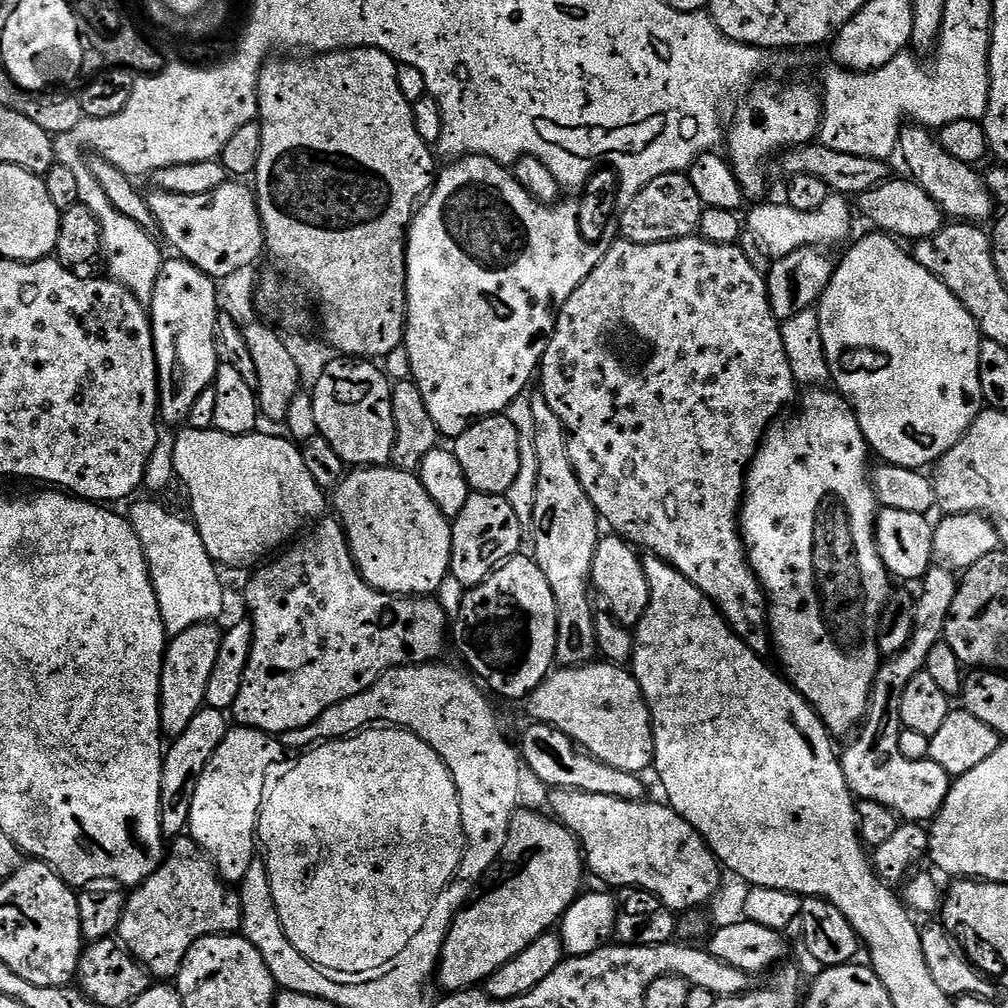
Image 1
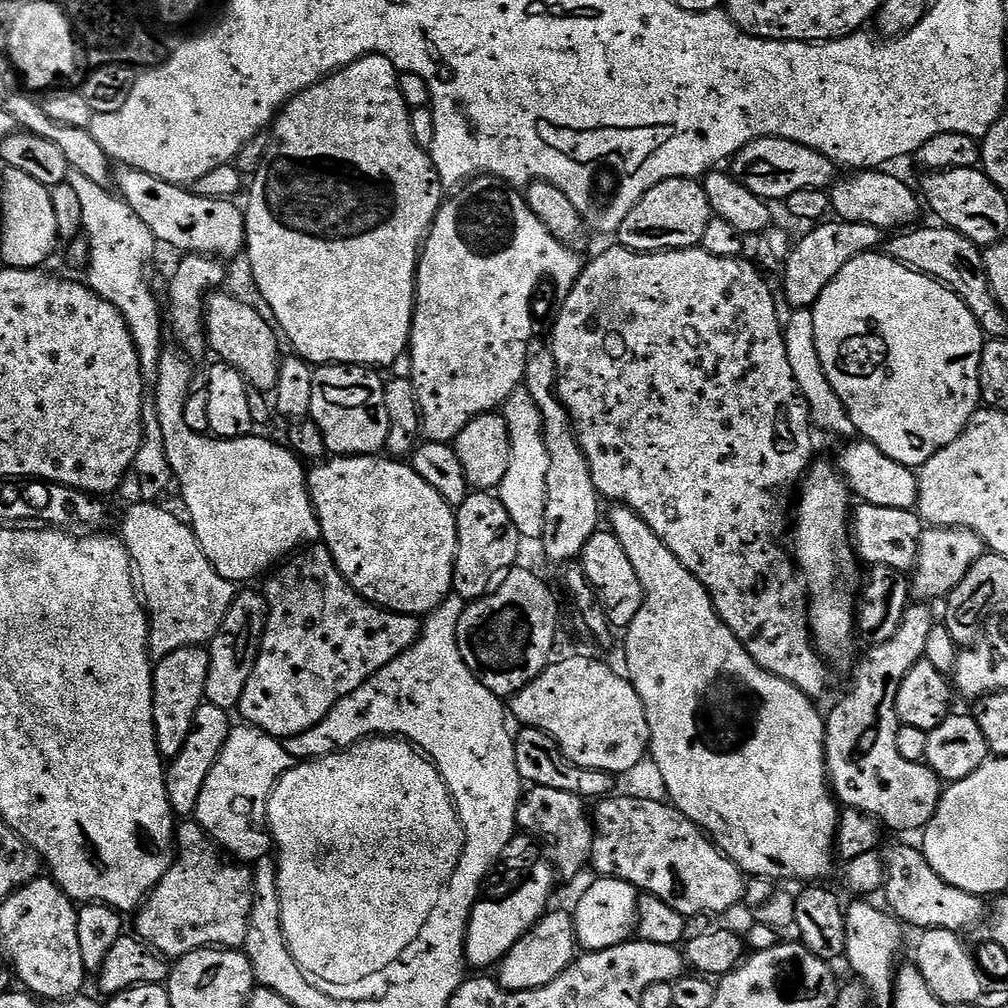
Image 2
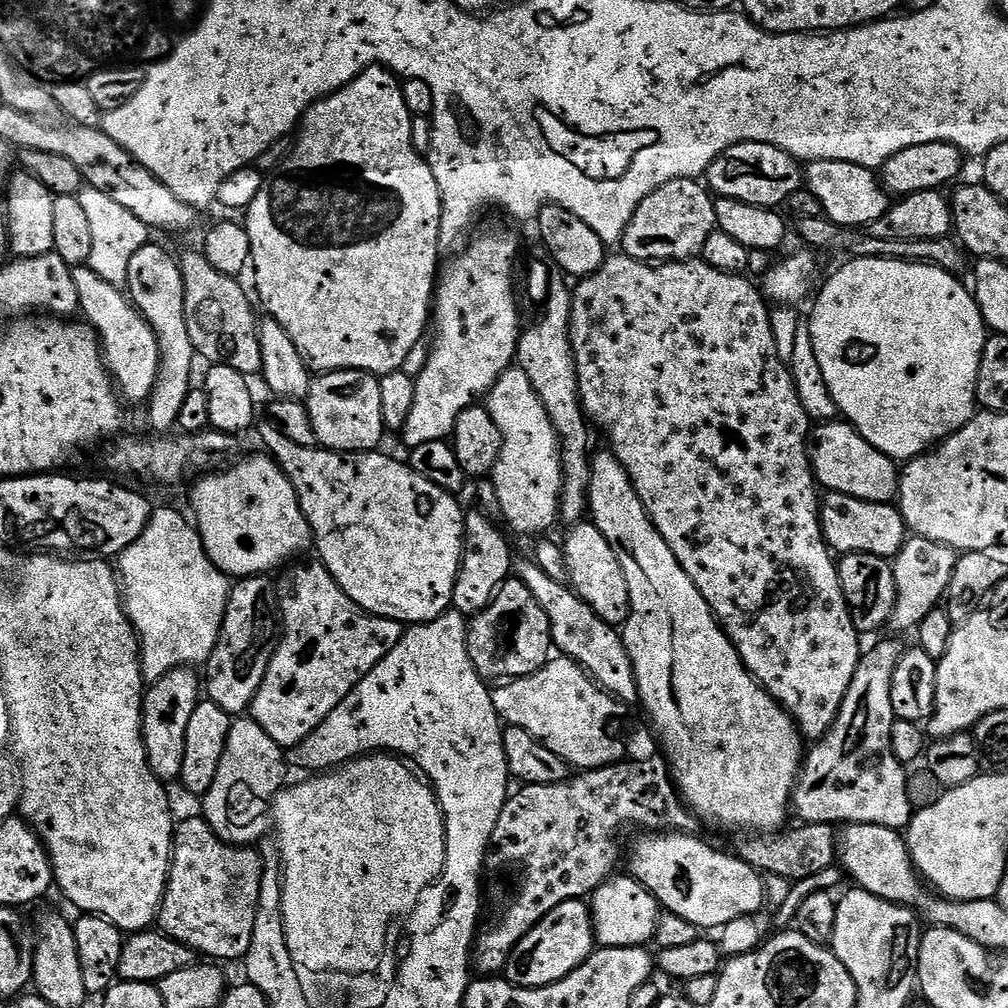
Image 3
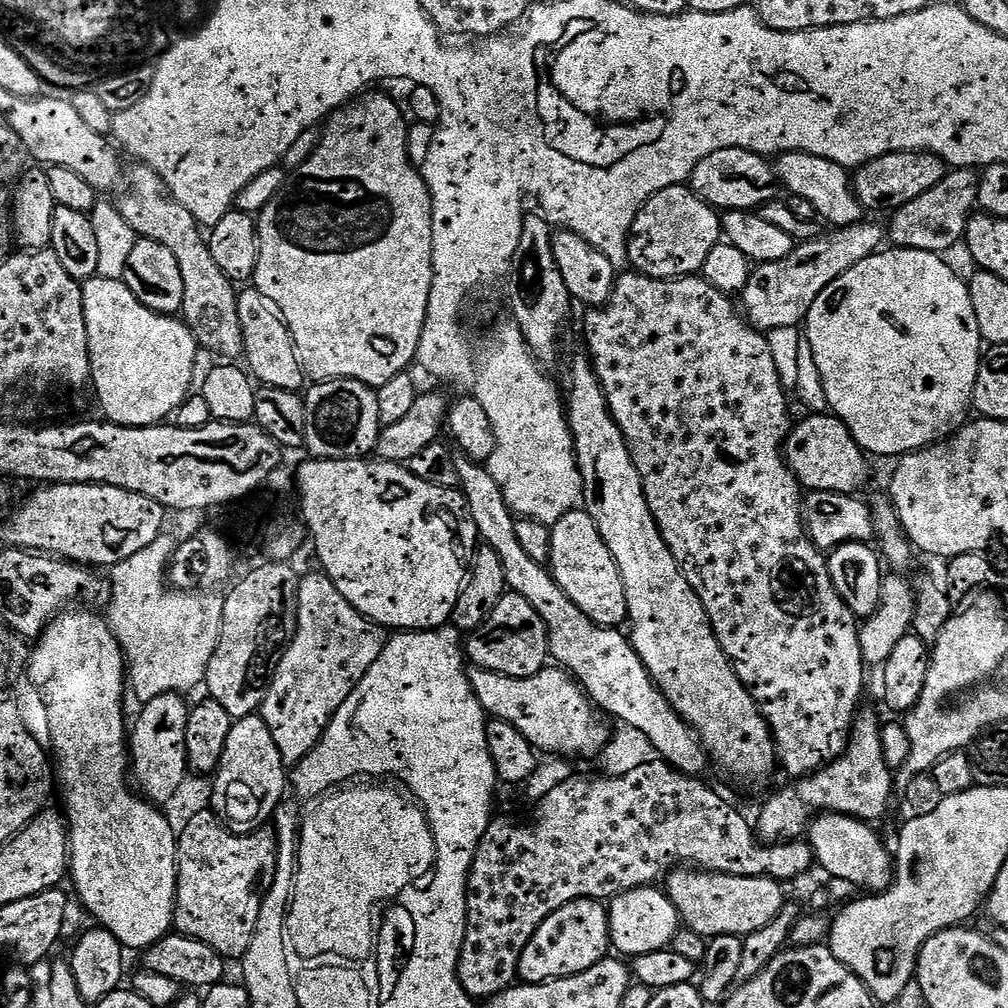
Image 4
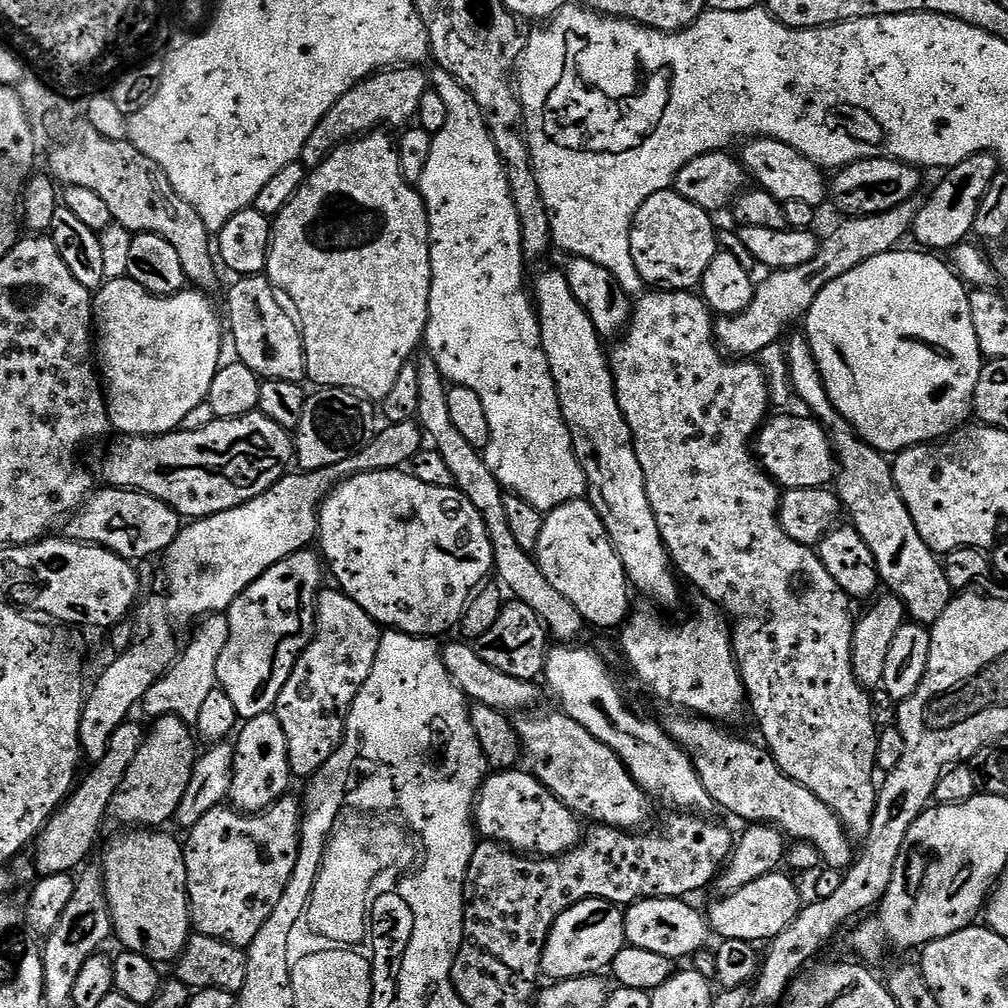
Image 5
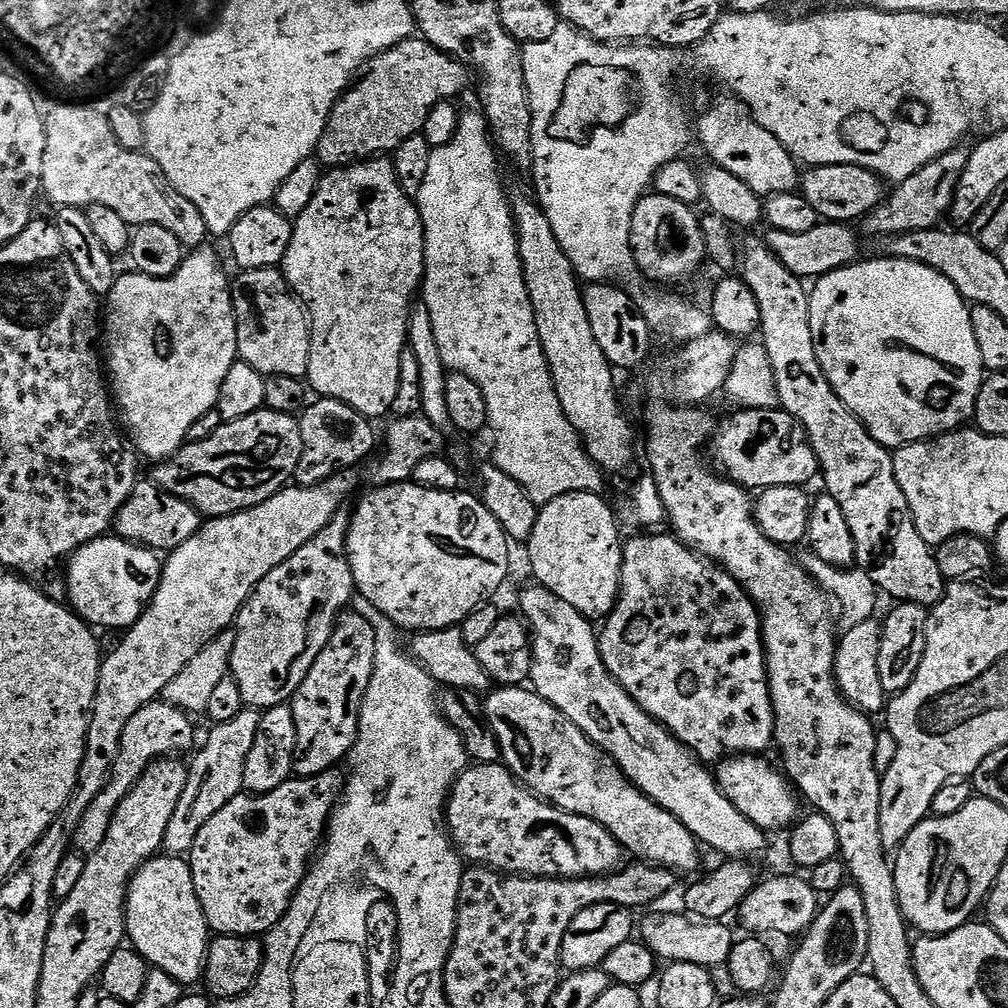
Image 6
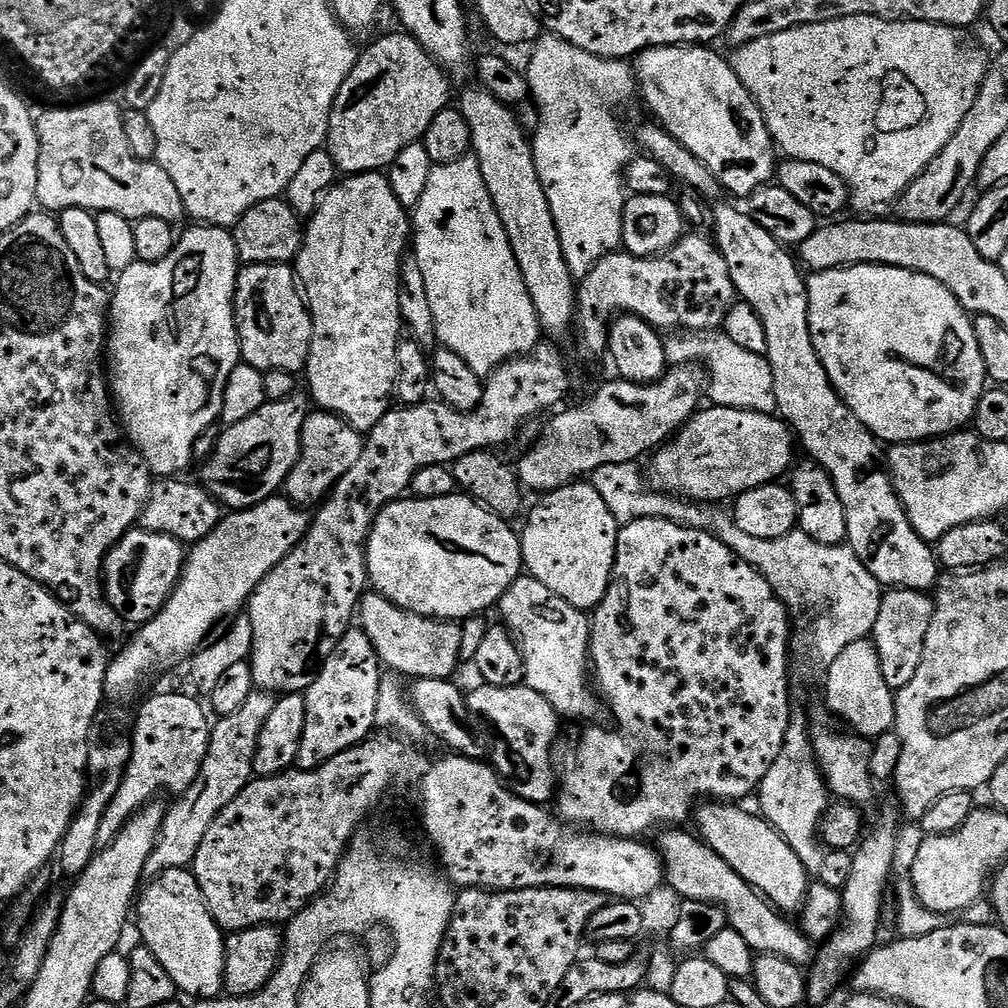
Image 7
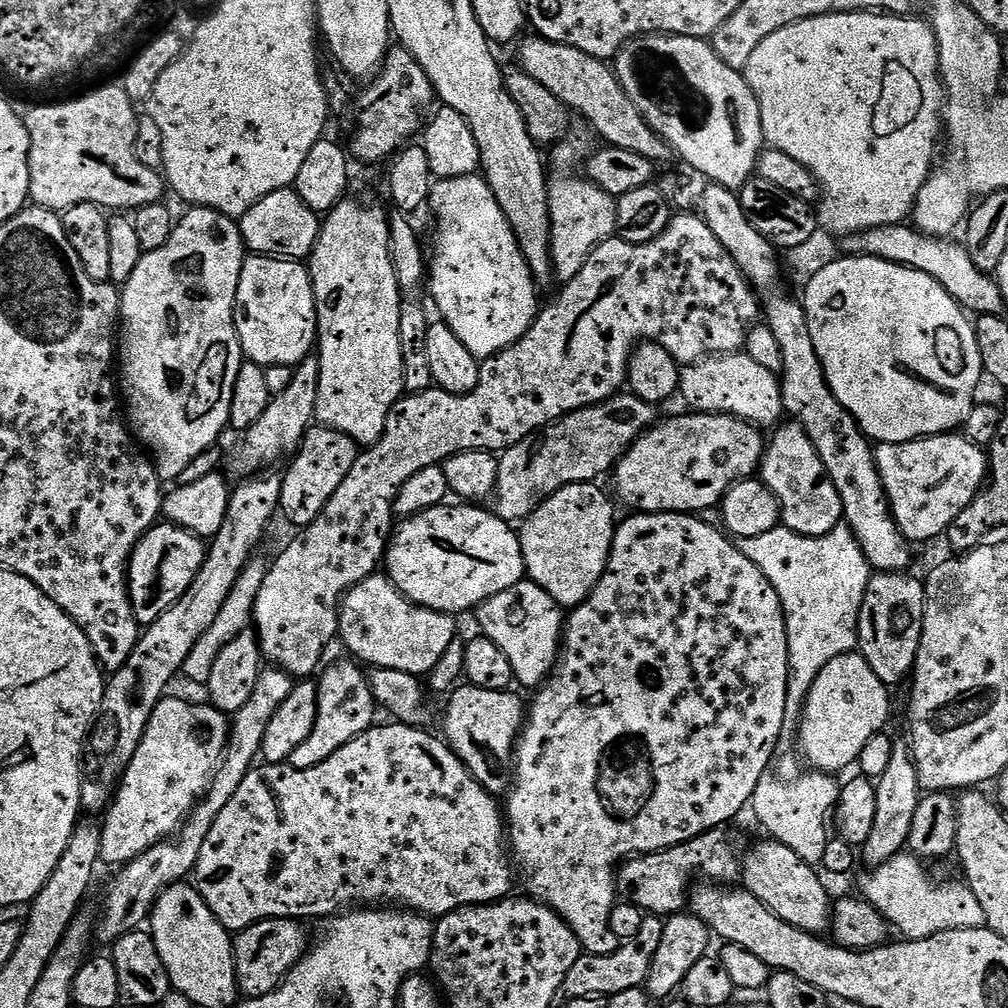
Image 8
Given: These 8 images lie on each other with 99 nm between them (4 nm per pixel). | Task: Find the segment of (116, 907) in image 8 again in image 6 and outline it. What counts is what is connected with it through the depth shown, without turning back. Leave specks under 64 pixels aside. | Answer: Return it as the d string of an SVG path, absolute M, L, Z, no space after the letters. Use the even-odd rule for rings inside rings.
M245 707L243 712L230 718L230 722L211 725L208 741L188 764L186 790L182 790L182 798L178 798L178 807L170 817L163 846L167 855L187 857L194 846L194 838L198 838L198 830L202 830L202 826L206 826L226 802L245 791L246 758L250 758L250 746L254 746L254 738L260 729L260 717L257 709Z

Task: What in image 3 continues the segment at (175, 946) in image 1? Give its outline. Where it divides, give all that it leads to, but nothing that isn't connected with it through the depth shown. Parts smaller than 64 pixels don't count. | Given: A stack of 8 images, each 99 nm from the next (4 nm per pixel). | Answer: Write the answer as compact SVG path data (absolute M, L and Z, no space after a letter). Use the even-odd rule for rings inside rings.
M196 814L181 824L179 821L174 828L174 851L172 871L168 873L168 889L164 891L164 900L160 904L159 931L191 948L197 954L205 952L208 955L205 957L213 961L243 961L248 955L250 938L254 934L258 890L262 886L266 867L266 861L255 852L256 850L252 846L237 846L221 840L220 835L211 828L203 815Z

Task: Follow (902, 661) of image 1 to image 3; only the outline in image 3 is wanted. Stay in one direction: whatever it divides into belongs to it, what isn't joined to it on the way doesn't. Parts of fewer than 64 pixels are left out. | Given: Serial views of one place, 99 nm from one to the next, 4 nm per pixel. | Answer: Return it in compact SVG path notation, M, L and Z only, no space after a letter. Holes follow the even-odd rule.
M884 640L881 644L876 644L872 649L865 651L858 662L858 670L854 670L854 678L850 682L850 690L846 690L846 698L842 698L842 706L836 715L836 721L832 723L832 729L822 737L815 745L816 748L807 753L804 758L803 765L800 769L800 774L796 782L795 788L792 789L792 802L790 805L791 811L794 813L797 821L805 824L830 824L835 825L836 820L841 820L841 825L847 826L849 824L873 824L874 826L886 826L887 828L895 828L897 830L907 829L912 822L914 815L914 807L912 808L912 796L908 793L908 776L905 765L901 764L900 760L894 754L892 743L890 742L890 734L892 727L897 720L894 714L894 706L890 702L890 682L892 675L896 669L896 663L900 661L900 657L906 651L905 645L900 645L896 640Z

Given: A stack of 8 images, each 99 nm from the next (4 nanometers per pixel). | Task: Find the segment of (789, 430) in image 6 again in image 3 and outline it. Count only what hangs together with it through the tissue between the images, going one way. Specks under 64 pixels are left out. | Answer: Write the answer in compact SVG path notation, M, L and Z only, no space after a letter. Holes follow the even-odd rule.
M837 418L820 422L811 429L808 438L808 461L812 464L812 475L821 489L846 494L875 504L887 504L897 499L900 491L900 472L897 461L882 454L857 428Z

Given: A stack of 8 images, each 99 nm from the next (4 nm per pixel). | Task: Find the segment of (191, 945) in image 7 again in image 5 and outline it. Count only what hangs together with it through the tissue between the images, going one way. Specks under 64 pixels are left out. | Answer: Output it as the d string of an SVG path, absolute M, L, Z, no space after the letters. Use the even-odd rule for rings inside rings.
M128 830L125 832L128 832L125 836L116 836L105 846L104 864L102 863L104 889L108 895L108 908L112 911L112 927L115 939L120 939L127 951L142 954L153 962L161 962L160 960L175 962L180 959L192 928L192 909L188 906L188 879L186 878L186 862L184 861L184 849L181 841L179 839L176 841L174 837L167 836L164 830Z

